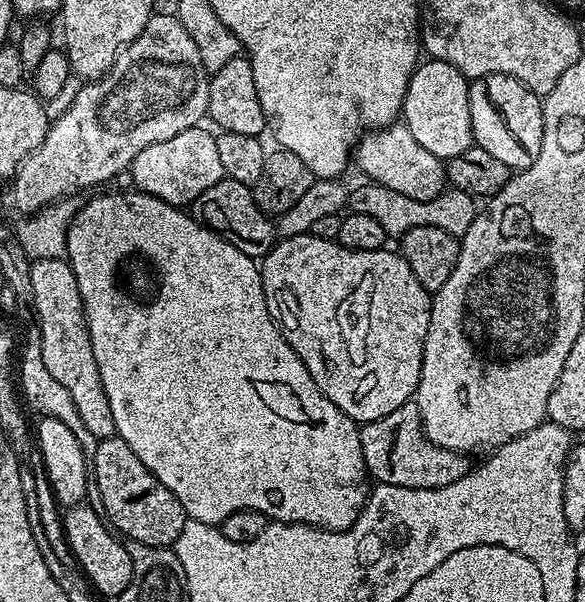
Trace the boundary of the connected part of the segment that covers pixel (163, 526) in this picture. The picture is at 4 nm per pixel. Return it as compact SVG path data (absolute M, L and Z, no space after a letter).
M115 435L99 440L96 455L92 458L92 485L98 488L105 520L123 538L145 545L170 547L180 531L184 531L188 518L176 495L172 495L172 491L168 491L168 487L164 487L164 483L160 483L160 479L136 459L132 447L128 447L122 437Z

